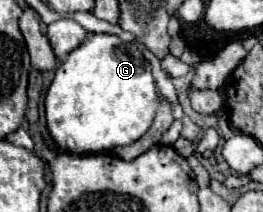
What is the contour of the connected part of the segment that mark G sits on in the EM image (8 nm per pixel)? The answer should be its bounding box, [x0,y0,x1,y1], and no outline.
[46,33,158,153]

